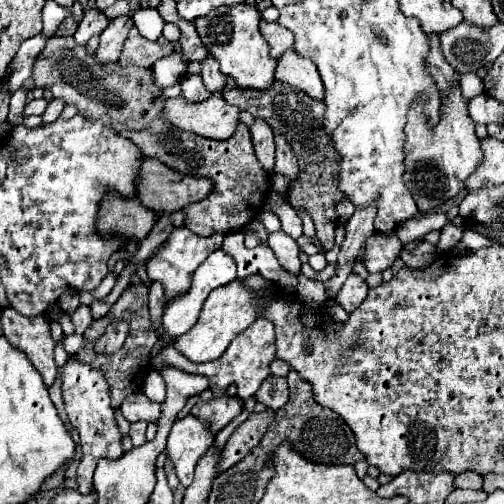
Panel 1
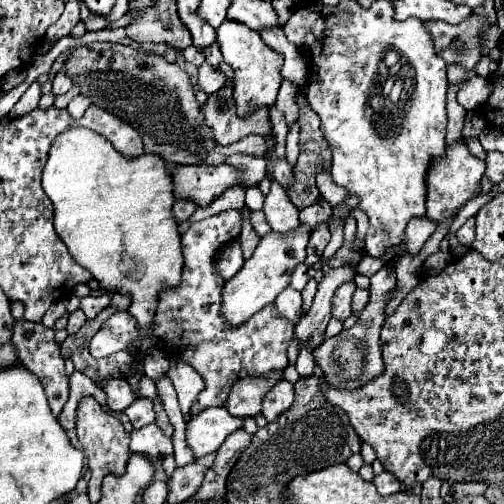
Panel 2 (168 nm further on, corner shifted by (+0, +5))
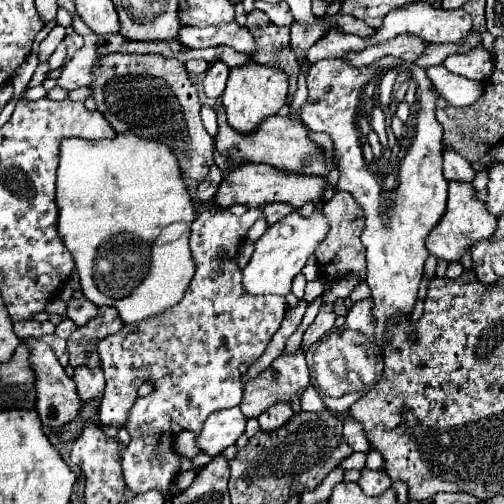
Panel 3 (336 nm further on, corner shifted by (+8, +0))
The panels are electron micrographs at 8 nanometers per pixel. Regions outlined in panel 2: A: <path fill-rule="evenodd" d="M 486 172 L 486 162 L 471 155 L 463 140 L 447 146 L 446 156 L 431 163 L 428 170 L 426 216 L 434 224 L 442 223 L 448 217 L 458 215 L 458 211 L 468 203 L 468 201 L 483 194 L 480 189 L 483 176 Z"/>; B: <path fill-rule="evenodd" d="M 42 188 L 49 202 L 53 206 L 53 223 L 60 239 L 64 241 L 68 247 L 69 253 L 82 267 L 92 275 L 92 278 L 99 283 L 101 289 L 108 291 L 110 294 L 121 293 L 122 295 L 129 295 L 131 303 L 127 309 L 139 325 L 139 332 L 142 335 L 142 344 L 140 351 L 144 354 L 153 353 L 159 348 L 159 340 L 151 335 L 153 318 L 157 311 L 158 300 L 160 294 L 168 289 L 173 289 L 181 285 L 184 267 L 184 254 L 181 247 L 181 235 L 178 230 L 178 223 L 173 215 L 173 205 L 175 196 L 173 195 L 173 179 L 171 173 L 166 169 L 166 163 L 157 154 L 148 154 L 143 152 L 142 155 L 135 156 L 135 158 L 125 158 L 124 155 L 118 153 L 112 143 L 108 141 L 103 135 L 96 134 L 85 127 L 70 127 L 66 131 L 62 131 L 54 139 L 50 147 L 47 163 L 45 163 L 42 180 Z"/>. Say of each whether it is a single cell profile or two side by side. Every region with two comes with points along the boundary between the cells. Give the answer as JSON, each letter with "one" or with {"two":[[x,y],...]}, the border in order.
{"A":"one","B":"one"}

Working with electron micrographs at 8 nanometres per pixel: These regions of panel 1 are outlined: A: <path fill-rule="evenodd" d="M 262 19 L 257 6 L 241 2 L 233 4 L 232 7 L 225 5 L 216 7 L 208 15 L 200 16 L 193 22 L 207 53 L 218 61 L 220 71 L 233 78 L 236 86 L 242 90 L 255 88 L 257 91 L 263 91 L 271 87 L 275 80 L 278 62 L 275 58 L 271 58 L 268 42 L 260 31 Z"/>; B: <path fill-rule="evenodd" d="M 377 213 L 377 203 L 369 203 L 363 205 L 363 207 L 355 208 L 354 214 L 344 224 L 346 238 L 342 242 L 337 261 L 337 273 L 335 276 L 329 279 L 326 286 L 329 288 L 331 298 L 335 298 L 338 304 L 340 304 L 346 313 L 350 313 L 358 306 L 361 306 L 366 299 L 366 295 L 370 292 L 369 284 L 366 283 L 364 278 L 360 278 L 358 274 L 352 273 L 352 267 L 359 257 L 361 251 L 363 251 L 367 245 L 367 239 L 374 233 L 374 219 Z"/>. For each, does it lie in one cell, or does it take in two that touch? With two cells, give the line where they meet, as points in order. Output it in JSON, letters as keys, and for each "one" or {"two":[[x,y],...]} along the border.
{"A":"one","B":{"two":[[351,273],[341,284],[335,297]]}}

